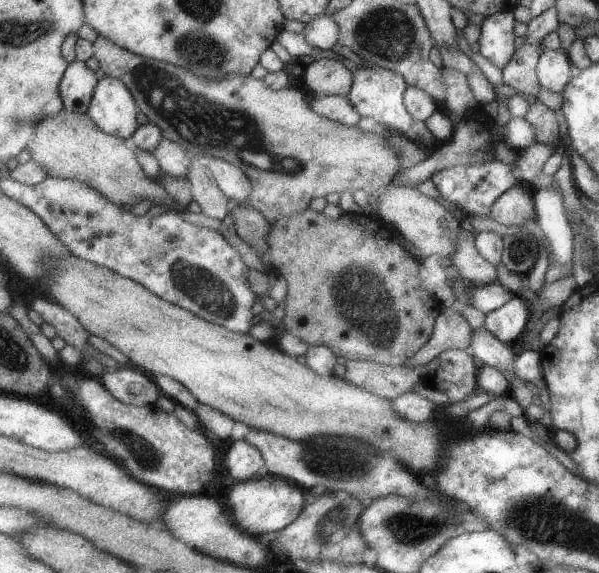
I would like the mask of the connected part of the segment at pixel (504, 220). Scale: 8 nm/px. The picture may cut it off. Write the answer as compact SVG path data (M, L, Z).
M515 183L489 207L488 215L500 225L522 226L534 212L533 191L528 184Z

